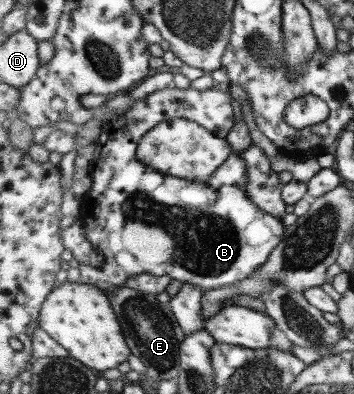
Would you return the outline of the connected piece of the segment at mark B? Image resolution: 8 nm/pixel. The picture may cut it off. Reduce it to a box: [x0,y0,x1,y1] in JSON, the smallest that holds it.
[79,86,286,292]

